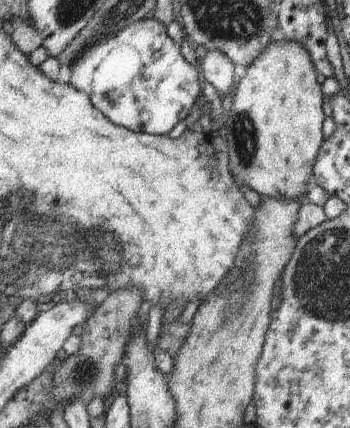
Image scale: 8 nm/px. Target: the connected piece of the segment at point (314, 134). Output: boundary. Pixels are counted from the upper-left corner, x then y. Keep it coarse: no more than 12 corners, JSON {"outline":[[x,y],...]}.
{"outline":[[272,41],[222,129],[229,171],[305,199],[322,138],[310,53]]}

